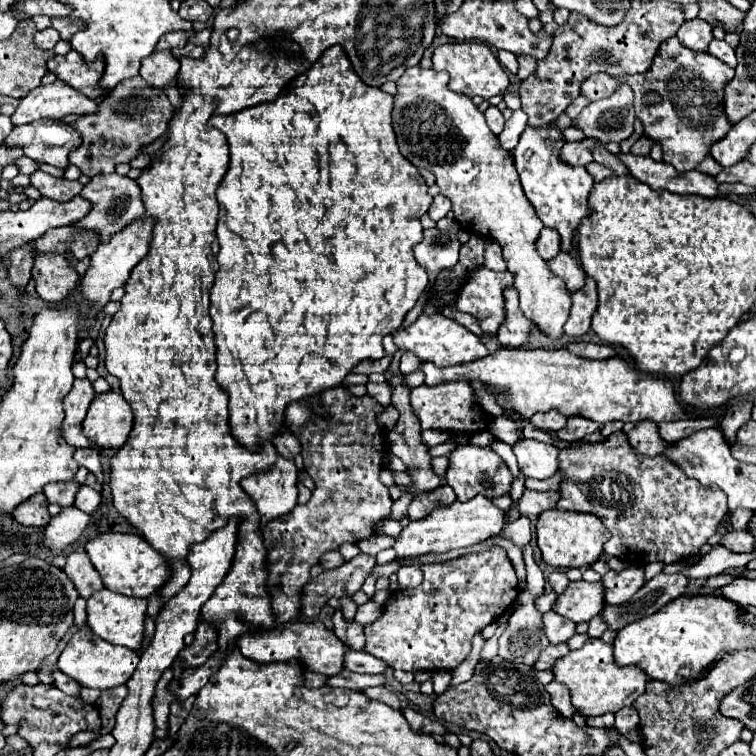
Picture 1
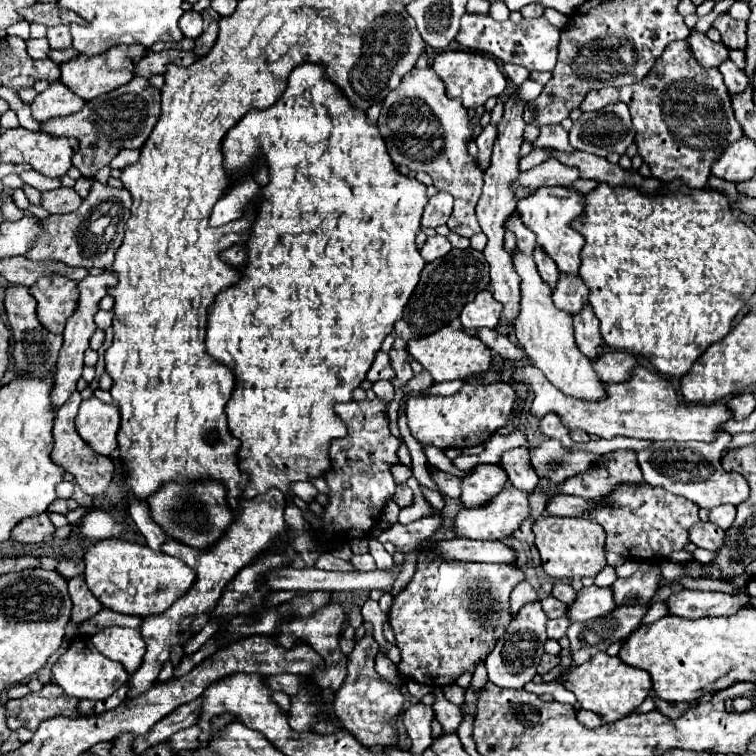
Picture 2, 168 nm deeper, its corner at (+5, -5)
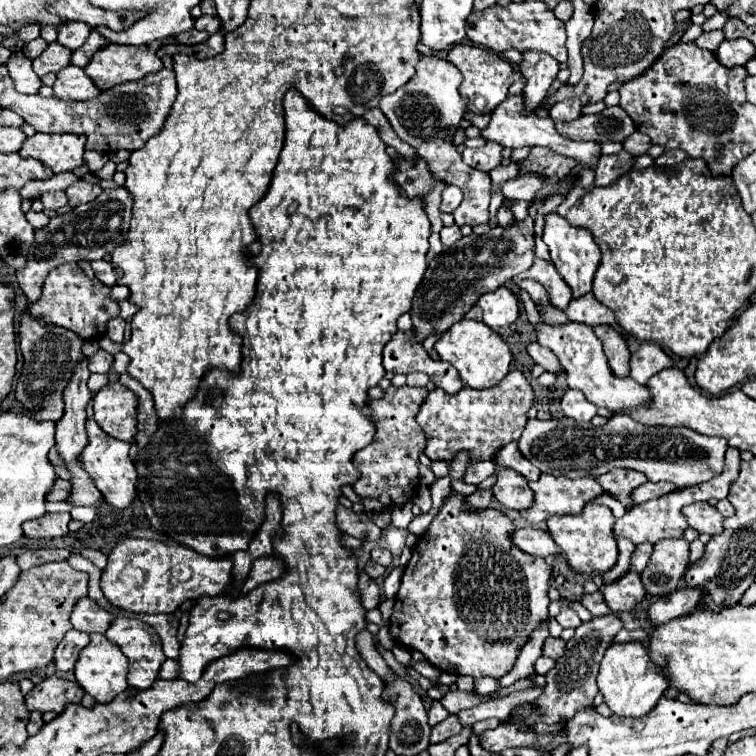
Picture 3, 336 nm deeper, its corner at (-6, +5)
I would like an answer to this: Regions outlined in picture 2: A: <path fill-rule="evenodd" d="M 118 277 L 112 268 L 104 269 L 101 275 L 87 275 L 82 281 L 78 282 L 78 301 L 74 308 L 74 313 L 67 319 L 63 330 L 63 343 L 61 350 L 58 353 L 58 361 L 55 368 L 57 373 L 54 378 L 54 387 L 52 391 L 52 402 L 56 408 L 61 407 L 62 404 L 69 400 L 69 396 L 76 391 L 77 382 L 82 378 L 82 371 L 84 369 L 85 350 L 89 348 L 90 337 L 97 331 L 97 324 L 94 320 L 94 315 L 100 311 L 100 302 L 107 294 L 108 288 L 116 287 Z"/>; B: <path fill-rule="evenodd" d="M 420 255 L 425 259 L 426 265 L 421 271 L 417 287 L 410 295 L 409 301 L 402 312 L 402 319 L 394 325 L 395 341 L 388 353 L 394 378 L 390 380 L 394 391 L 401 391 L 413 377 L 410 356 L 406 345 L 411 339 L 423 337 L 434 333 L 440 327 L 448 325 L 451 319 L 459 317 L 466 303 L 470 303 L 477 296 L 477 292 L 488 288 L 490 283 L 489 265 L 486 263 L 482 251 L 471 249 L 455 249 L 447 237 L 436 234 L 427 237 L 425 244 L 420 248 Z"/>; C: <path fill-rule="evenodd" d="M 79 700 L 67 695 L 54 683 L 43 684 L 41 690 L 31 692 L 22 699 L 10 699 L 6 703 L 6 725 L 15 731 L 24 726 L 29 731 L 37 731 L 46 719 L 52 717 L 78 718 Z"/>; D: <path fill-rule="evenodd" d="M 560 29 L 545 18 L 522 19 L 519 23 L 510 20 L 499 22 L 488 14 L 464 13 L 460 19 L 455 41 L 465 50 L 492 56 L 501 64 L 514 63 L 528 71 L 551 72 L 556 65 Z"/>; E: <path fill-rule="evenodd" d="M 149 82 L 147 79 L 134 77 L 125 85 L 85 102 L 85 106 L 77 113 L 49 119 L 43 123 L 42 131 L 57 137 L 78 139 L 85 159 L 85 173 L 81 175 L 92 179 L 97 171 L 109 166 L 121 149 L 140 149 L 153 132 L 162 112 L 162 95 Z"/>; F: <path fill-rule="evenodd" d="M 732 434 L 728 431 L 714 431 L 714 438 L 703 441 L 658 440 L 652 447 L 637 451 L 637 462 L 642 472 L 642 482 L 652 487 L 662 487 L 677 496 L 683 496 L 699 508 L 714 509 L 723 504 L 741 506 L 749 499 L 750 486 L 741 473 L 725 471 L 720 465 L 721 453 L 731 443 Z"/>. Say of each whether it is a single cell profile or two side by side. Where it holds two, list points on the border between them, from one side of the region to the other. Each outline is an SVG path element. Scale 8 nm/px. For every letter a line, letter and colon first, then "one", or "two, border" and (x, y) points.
A: one
B: two, border (451, 247), (447, 254), (426, 263)
C: one
D: one
E: one
F: one

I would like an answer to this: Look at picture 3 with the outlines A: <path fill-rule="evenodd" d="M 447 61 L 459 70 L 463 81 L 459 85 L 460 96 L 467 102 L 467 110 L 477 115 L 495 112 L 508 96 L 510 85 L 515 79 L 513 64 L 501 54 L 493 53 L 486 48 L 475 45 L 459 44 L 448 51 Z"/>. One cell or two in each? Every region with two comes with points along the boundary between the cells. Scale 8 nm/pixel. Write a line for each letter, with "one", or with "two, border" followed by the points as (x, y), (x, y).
A: one

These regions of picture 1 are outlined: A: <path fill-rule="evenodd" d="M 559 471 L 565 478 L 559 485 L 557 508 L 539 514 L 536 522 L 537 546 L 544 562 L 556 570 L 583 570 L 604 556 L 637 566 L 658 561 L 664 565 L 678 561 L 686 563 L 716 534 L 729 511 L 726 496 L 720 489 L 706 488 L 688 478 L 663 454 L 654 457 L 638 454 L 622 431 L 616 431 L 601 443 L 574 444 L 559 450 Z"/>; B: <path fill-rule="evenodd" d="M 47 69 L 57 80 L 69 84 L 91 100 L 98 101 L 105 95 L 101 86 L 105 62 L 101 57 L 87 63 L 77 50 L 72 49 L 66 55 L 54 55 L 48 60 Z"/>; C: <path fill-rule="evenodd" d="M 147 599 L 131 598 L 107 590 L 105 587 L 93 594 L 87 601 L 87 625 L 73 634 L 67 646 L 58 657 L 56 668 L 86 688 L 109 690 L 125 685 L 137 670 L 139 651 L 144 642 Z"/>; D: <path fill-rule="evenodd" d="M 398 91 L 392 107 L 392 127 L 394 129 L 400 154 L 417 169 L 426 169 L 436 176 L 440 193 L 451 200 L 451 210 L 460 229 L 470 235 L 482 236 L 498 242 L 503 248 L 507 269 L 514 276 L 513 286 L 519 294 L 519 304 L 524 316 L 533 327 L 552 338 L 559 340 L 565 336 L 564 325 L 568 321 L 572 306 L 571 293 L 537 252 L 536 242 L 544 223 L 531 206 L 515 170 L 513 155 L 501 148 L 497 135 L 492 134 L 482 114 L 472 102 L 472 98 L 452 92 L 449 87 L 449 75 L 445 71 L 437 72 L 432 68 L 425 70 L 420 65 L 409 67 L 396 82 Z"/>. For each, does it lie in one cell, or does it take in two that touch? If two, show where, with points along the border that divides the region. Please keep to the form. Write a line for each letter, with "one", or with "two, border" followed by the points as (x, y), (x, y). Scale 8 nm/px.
A: two, border (557, 506), (562, 510), (595, 515), (610, 533), (602, 547), (604, 555)
B: one
C: two, border (86, 625), (99, 637), (111, 643), (129, 647), (138, 653)
D: one

